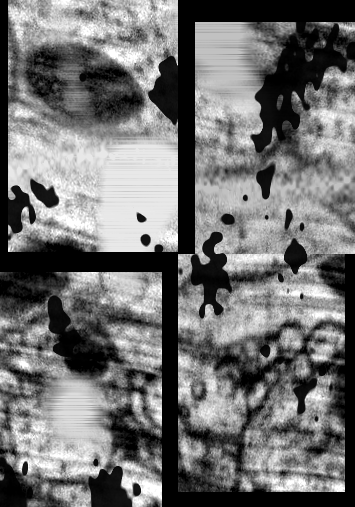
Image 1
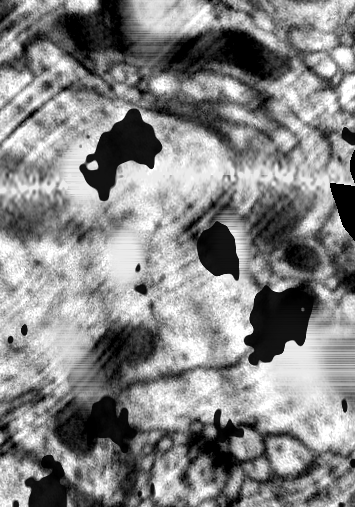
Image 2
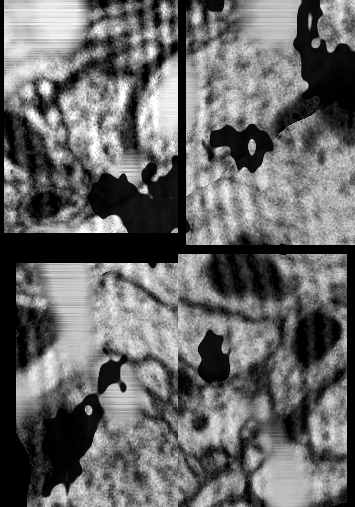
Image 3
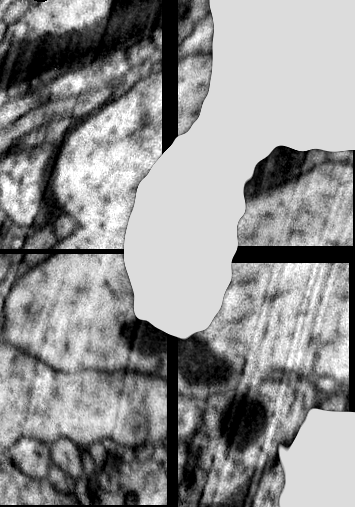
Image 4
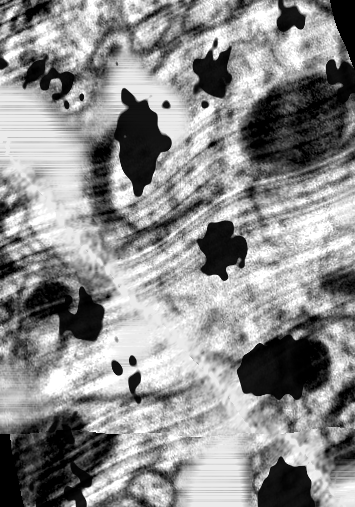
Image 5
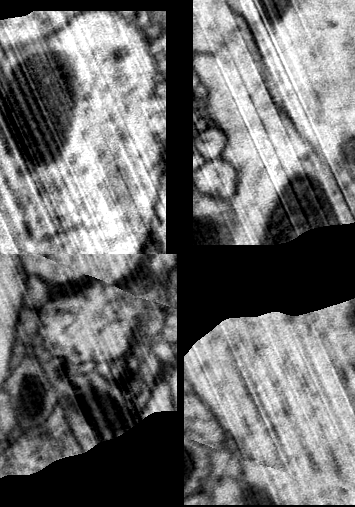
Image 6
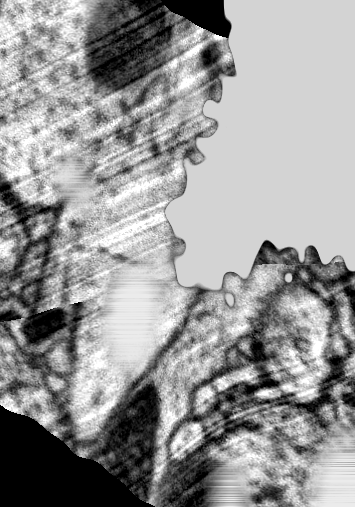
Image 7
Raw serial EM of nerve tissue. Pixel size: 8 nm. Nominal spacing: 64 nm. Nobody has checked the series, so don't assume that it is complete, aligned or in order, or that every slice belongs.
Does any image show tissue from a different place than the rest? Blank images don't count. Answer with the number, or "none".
none

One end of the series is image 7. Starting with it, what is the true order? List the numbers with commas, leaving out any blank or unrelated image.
7, 1, 5, 6, 3, 4, 2

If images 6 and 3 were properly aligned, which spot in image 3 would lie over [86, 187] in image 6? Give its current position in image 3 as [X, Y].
[242, 95]

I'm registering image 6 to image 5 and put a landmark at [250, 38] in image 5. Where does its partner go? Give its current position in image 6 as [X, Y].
[128, 93]

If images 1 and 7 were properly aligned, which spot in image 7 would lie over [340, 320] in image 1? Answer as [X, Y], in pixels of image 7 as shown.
[169, 441]

